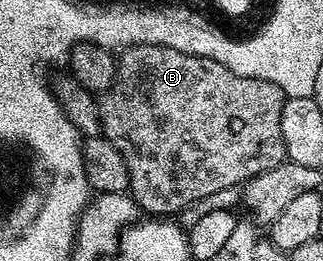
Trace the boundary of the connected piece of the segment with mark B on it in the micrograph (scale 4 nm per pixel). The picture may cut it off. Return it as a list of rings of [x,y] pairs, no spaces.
[[[142,43],[130,46],[124,53],[126,55],[122,59],[120,57],[119,66],[116,68],[116,82],[113,84],[112,90],[106,91],[99,103],[99,131],[109,144],[122,155],[129,174],[128,194],[132,196],[142,212],[146,211],[149,214],[146,216],[180,216],[182,211],[200,204],[202,202],[200,199],[209,199],[212,195],[217,195],[220,191],[235,186],[236,183],[237,186],[244,185],[248,179],[267,173],[278,167],[280,163],[286,162],[285,142],[281,132],[281,114],[285,108],[287,96],[279,89],[279,85],[275,85],[271,81],[243,77],[215,60],[204,59],[198,55],[188,55],[177,49],[164,47],[161,43]]]

